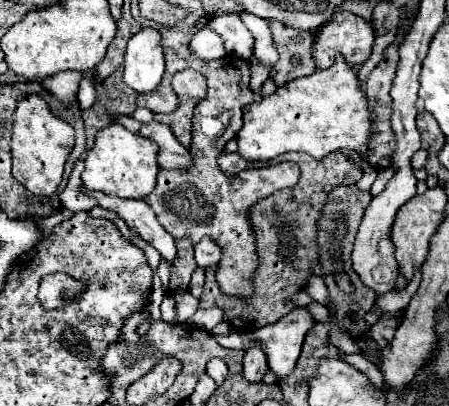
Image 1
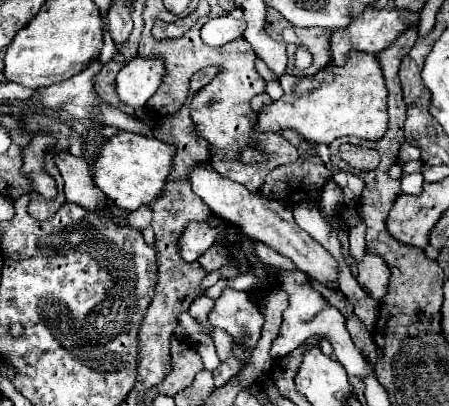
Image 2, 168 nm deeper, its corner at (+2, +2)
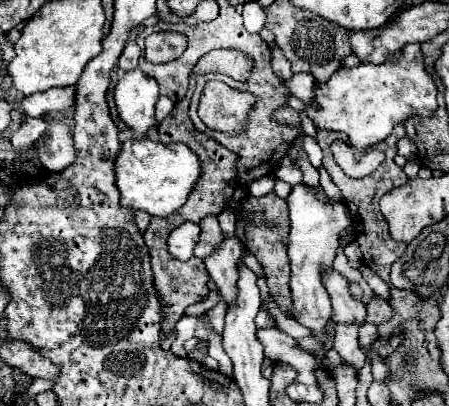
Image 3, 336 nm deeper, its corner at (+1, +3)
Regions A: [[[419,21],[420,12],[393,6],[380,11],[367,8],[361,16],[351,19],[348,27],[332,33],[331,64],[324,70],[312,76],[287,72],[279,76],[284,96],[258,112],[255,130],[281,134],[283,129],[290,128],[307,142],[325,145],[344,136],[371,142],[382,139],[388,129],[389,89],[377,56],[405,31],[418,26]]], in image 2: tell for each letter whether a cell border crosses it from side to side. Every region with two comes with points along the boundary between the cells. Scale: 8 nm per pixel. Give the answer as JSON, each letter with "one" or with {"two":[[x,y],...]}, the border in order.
{"A":{"two":[[377,55],[365,51],[352,51],[347,56],[347,61],[344,64],[330,65]]}}

